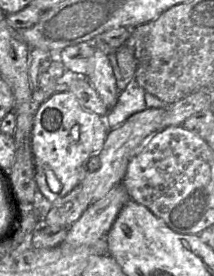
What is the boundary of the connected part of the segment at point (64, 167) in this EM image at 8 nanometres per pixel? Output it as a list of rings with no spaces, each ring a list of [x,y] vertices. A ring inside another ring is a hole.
[[[69,91],[54,93],[39,106],[34,116],[31,145],[36,184],[50,203],[81,183],[86,176],[86,163],[99,154],[109,130],[103,117],[84,108]]]

